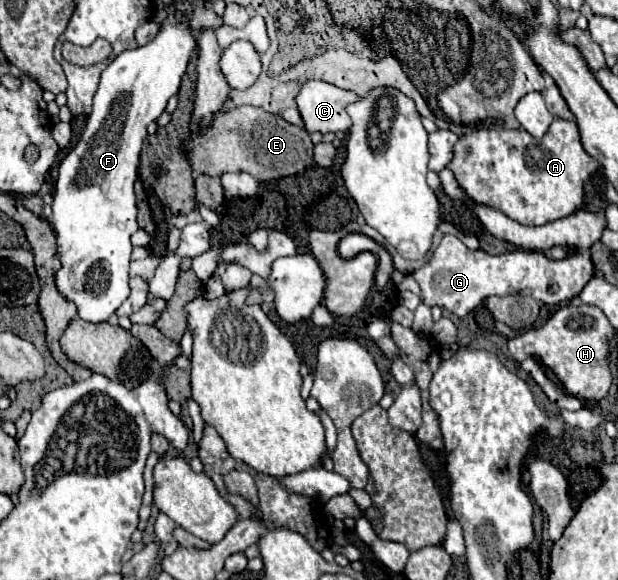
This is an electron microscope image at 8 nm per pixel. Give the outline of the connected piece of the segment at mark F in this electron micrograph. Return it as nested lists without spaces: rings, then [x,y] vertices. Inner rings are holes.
[[[171,16],[161,24],[161,32],[147,46],[121,52],[101,74],[99,90],[93,98],[93,112],[87,120],[81,140],[65,156],[59,166],[59,178],[55,186],[53,218],[51,224],[57,232],[57,254],[61,268],[55,272],[59,292],[73,300],[79,318],[85,322],[105,322],[129,296],[129,260],[131,260],[131,234],[137,232],[137,204],[135,204],[135,178],[139,166],[139,154],[143,140],[147,138],[147,126],[159,118],[167,100],[179,92],[181,76],[187,70],[195,38],[187,26],[189,16]]]

